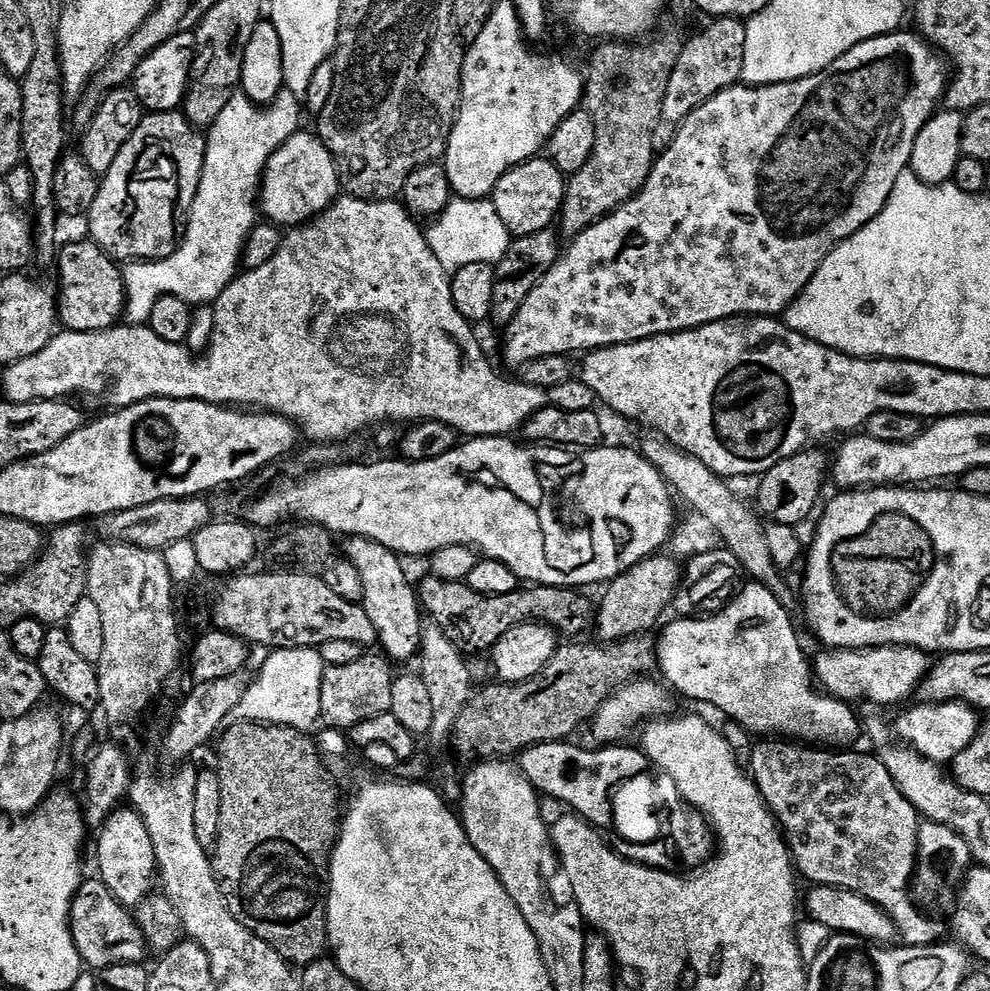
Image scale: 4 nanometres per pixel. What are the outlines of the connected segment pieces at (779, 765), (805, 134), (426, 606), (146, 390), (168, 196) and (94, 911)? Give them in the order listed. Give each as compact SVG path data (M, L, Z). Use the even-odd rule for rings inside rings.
M768 738L752 752L752 768L750 775L755 783L760 796L768 805L768 811L776 817L776 823L780 825L784 839L788 842L788 847L792 849L792 859L797 873L800 872L806 879L812 880L813 885L827 886L829 888L844 888L848 892L856 892L859 896L865 896L870 902L874 902L881 908L889 918L896 924L899 939L908 946L923 946L937 943L941 939L940 924L935 919L929 918L913 901L911 887L913 877L916 874L917 859L920 855L919 834L922 825L921 817L916 808L910 801L903 796L902 790L890 776L889 770L883 765L879 755L872 754L867 756L864 752L857 750L821 750L816 746L797 746L792 742L777 742L775 739Z
M897 30L888 32L884 36L872 37L869 40L862 41L858 46L854 46L842 58L838 58L830 66L826 66L826 70L815 72L812 76L807 76L801 80L791 80L785 84L761 84L759 86L733 86L722 90L714 98L710 98L702 106L698 106L698 110L694 110L684 120L683 124L675 129L676 137L672 140L672 145L668 149L661 151L655 157L652 165L652 172L648 175L648 180L644 184L644 188L635 196L633 200L628 200L624 205L617 208L615 212L609 212L603 220L596 224L591 224L584 229L579 236L571 241L572 244L563 249L562 255L557 260L556 265L549 270L545 276L538 282L538 286L534 286L534 290L530 290L530 298L526 298L526 302L522 302L522 310L518 310L518 314L513 318L512 323L507 325L508 345L504 348L504 360L513 370L519 370L525 364L536 358L543 356L568 356L572 352L580 352L579 354L587 353L589 350L598 348L612 348L615 344L633 344L639 340L649 340L655 336L667 336L672 332L689 332L691 328L701 328L707 324L713 324L719 320L731 320L733 318L776 318L787 309L788 305L799 296L800 292L814 278L814 274L820 269L822 261L831 254L842 241L850 239L855 232L861 232L863 228L877 216L880 211L886 206L886 202L890 198L890 190L894 190L894 182L898 182L898 176L910 168L912 162L912 151L914 150L914 142L918 138L918 134L922 130L922 126L926 126L929 118L936 115L941 107L942 101L945 99L948 85L950 83L950 72L946 67L945 61L942 59L941 53L933 48L927 40L921 38L915 31L904 32L905 30Z
M428 574L421 584L418 584L418 599L420 607L426 613L431 623L444 629L446 638L450 638L459 652L469 657L476 656L479 652L487 653L510 630L519 624L546 624L555 628L557 633L568 635L568 638L580 638L584 631L591 629L594 624L594 604L584 597L583 591L574 588L555 588L549 584L539 586L524 586L510 594L501 596L483 596L478 594L467 582L446 582L442 578Z
M348 194L343 198L337 199L332 207L320 213L311 222L297 227L295 230L283 237L280 249L262 266L245 271L237 275L232 281L232 285L226 289L220 296L215 305L216 329L213 332L212 340L208 345L207 351L197 358L187 347L178 346L174 342L166 342L154 334L154 330L147 326L117 326L108 328L104 332L73 332L64 330L57 334L52 340L45 343L44 349L38 354L34 354L25 360L19 360L16 364L9 364L3 369L4 372L4 396L3 399L10 404L32 404L35 400L58 400L61 398L72 398L75 392L85 392L88 396L100 396L105 392L108 400L113 405L113 409L119 410L129 408L131 404L137 404L143 400L154 400L163 398L166 400L204 400L208 404L218 404L221 406L247 406L252 410L263 410L271 412L277 416L284 416L287 420L295 422L309 436L309 441L317 444L335 444L337 442L347 441L347 436L356 436L363 428L369 430L377 426L383 426L389 422L408 422L408 414L414 414L416 410L402 410L400 406L408 406L406 396L400 396L398 380L400 378L400 368L394 368L392 374L390 368L398 364L404 356L404 338L414 338L414 340L424 340L426 352L430 350L442 350L446 346L448 356L446 364L452 370L452 364L458 360L458 372L440 372L438 384L444 388L448 384L448 400L444 400L444 412L442 412L442 423L450 426L458 434L463 434L468 438L483 438L485 436L498 436L508 438L513 435L512 431L523 429L527 420L540 412L549 403L549 393L543 388L535 388L523 382L511 384L508 380L503 380L498 373L492 369L490 361L484 357L484 352L480 349L480 344L476 341L476 336L472 333L473 325L458 314L454 306L452 297L452 286L449 273L445 272L443 266L439 264L434 250L428 245L428 237L425 229L419 228L411 212L404 207L403 203L396 200L358 200L355 196Z
M183 111L145 115L110 170L103 173L100 193L94 198L94 206L87 211L86 221L88 220L88 228L92 231L91 239L101 246L112 244L110 252L117 261L165 260L180 247L192 211L192 203L188 201L188 180L200 180L200 175L204 172L206 140L196 132L199 132L197 125L187 119Z
M99 878L85 879L72 899L72 937L81 961L93 970L112 964L139 964L145 958L146 945L136 917L112 897L112 892Z

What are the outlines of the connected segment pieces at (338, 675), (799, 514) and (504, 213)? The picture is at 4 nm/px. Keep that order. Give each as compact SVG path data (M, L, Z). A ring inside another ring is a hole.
M364 655L358 662L350 662L350 666L325 667L324 677L321 680L321 714L320 720L328 723L332 730L350 730L358 722L366 722L383 712L392 711L392 685L394 673L393 665L383 655Z
M805 450L786 458L759 477L754 508L765 521L773 525L799 526L815 510L820 491L824 488L824 476L826 480L830 460L822 453L812 451L816 450Z
M533 158L525 160L523 164L517 164L507 172L492 192L490 203L496 208L498 216L507 226L508 231L513 237L529 236L539 232L547 232L553 227L552 219L561 215L564 206L564 189L566 187L565 173L559 172L556 165L547 158Z

